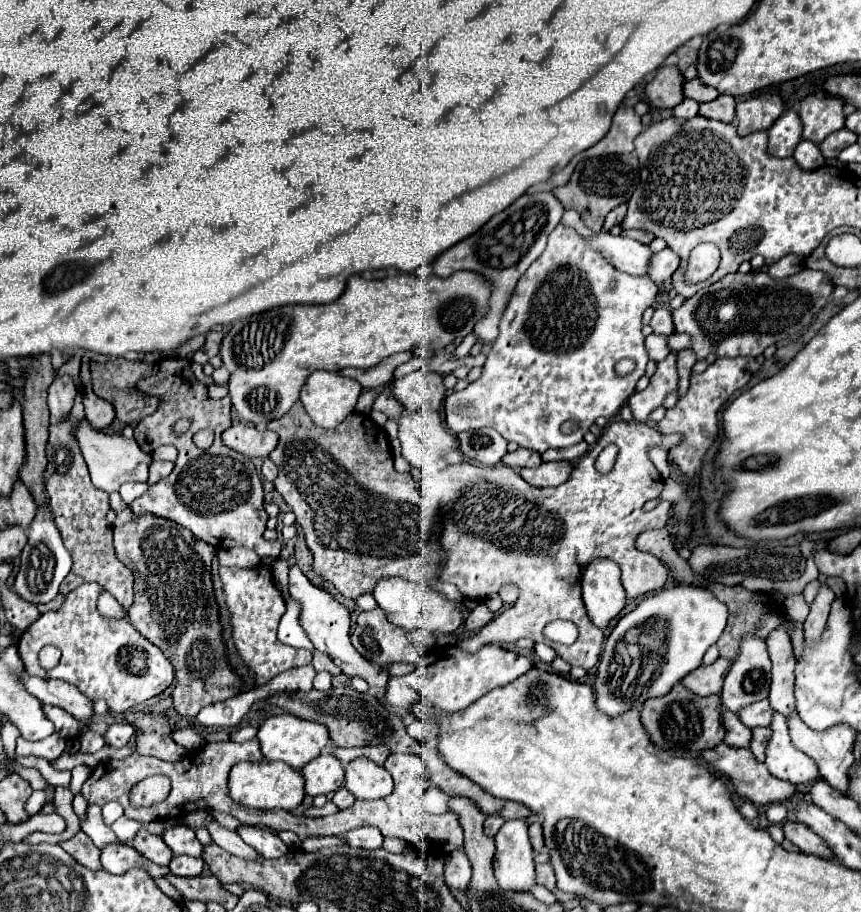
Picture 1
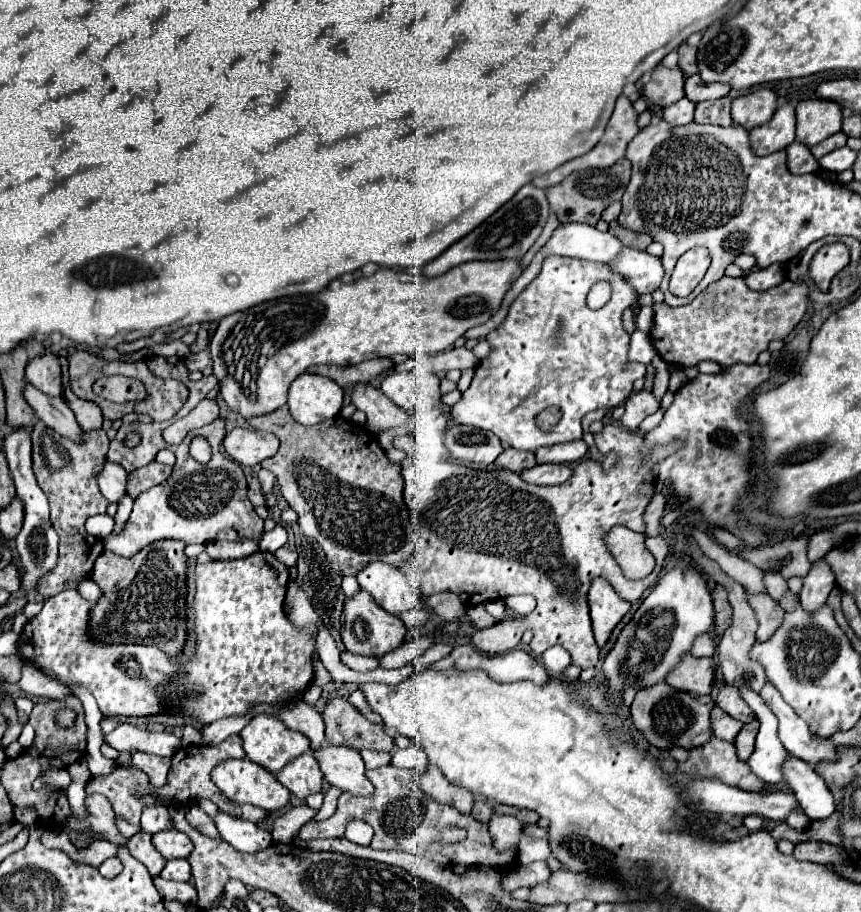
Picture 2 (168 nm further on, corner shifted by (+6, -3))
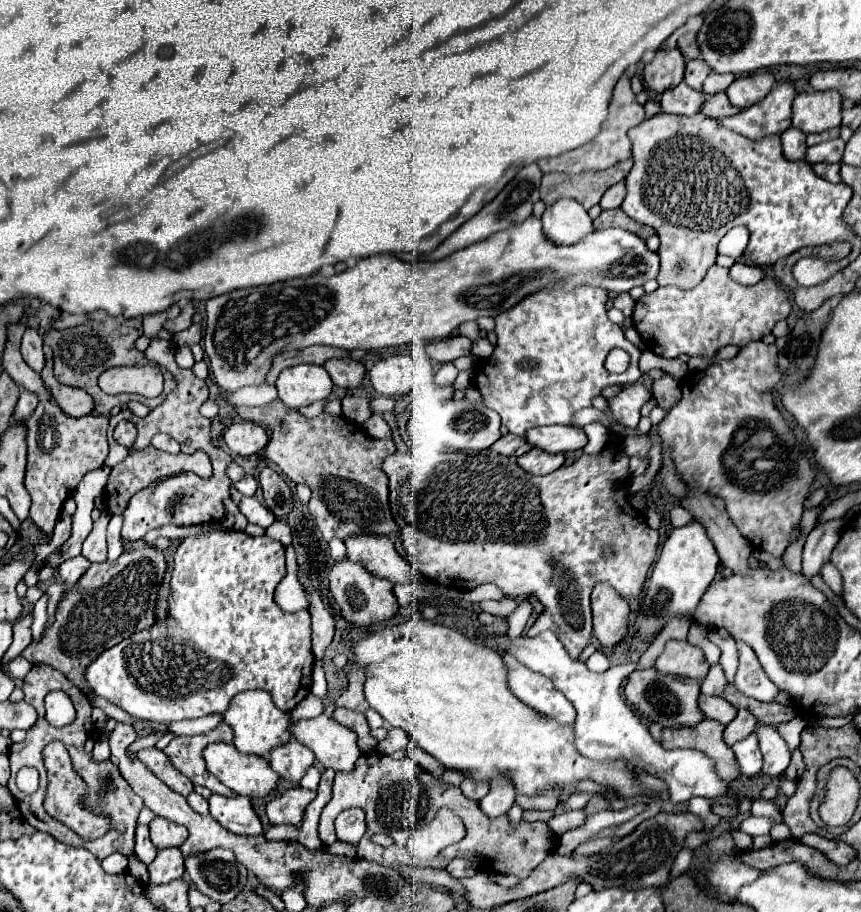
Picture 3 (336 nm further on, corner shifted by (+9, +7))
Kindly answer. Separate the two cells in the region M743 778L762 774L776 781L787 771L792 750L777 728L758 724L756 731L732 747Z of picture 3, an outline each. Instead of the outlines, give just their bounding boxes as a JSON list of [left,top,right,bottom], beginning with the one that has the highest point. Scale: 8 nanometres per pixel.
[[756,724,792,781],[732,731,763,778]]

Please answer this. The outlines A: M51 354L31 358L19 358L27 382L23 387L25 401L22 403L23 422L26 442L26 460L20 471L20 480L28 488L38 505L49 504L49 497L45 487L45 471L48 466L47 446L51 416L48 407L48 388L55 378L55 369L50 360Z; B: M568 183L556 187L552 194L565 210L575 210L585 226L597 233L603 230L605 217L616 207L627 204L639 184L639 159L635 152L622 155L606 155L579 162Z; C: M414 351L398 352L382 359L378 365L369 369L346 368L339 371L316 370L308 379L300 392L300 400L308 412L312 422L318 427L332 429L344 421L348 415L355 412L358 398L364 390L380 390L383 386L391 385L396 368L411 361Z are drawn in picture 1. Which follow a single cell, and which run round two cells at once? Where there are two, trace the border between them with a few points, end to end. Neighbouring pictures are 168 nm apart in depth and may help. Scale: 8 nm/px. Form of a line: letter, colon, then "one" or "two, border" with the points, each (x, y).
A: one
B: one
C: two, border (339, 371), (343, 376), (354, 379), (364, 389)

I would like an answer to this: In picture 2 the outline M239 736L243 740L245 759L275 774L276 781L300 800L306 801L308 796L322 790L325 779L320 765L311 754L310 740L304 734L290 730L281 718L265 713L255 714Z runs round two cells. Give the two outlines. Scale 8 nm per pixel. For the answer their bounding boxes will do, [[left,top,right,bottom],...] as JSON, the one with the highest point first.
[[239,713,311,774],[276,751,325,800]]

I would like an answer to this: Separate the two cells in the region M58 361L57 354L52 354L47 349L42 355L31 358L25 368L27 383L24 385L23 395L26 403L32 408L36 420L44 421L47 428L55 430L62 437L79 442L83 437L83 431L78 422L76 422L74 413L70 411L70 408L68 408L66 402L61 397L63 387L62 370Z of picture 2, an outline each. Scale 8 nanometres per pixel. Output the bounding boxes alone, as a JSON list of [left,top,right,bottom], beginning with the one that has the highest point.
[[25,349,62,397],[23,383,82,442]]

